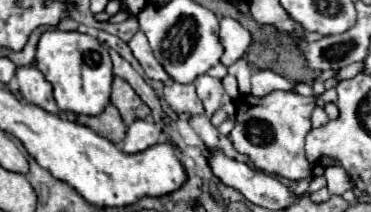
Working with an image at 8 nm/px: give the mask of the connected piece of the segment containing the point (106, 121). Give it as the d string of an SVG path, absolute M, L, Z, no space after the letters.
M108 104L100 116L78 116L78 124L92 128L96 134L100 134L102 138L106 138L114 144L118 144L126 134L126 126L124 126L116 106L112 106L112 104Z

